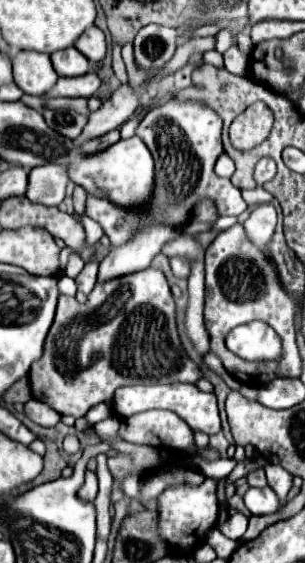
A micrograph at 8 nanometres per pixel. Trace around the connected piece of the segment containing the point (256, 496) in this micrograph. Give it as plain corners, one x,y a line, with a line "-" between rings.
250,487
244,495
244,503
252,515
270,515
278,509
278,497
272,487

